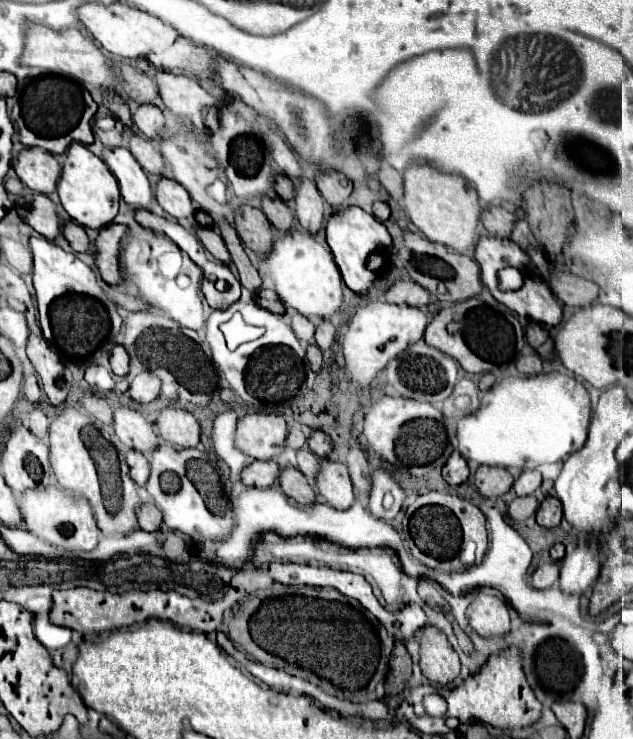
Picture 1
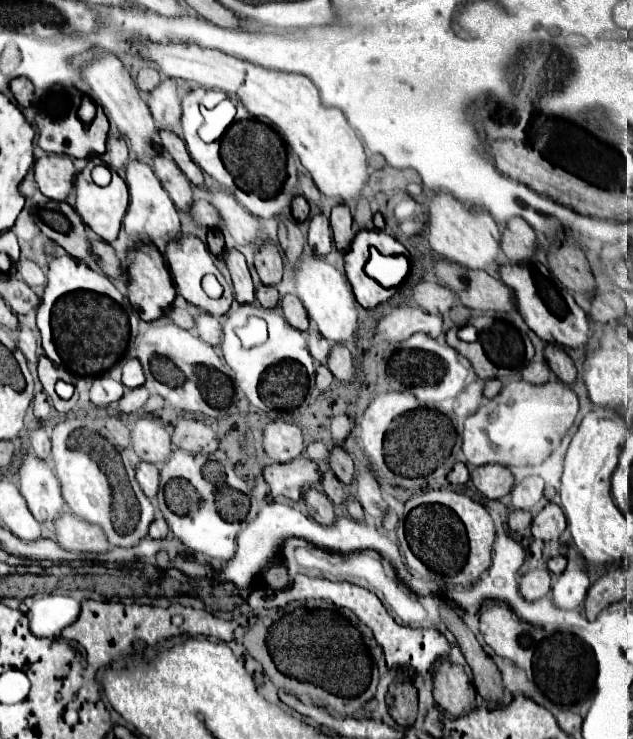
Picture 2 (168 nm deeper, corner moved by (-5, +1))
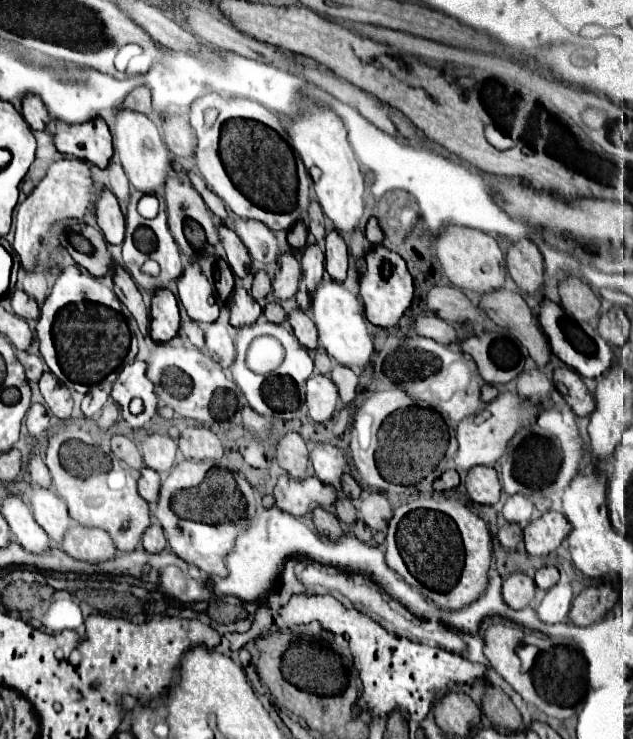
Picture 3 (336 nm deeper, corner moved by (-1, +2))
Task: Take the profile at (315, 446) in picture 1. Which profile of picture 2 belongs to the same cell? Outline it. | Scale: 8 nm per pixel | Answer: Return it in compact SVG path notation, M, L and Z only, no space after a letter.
M339 446L331 448L329 464L331 464L335 476L337 476L343 484L351 484L351 482L353 482L353 474L355 474L353 460L351 460L351 456L349 456L343 448L339 448Z

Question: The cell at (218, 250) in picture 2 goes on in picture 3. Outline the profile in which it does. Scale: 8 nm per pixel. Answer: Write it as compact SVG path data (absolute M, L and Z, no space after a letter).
M219 259L217 267L219 267L219 277L215 279L215 287L217 287L219 297L225 301L229 297L229 293L233 291L233 273L225 259Z

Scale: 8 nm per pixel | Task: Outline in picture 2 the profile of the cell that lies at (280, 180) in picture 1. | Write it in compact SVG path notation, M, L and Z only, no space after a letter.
M297 196L293 200L293 218L297 222L305 222L309 218L309 204L307 204L307 200L303 196Z

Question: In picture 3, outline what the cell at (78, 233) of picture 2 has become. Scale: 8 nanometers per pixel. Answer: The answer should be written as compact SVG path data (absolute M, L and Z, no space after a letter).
M77 223L77 227L79 227L79 233L91 241L93 253L89 253L89 255L87 253L79 253L71 245L65 245L67 251L69 251L69 255L75 259L75 263L79 263L81 267L85 267L93 275L97 275L97 277L109 275L111 269L113 269L113 257L107 251L107 241L103 239L103 235L97 229L89 227L85 223Z

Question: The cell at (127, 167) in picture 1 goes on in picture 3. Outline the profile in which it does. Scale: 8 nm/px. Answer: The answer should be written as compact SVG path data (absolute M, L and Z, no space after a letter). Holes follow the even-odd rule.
M133 191L131 199L129 199L129 207L127 207L127 215L125 215L125 241L121 243L121 259L127 267L127 271L131 273L131 277L135 279L135 283L141 289L145 289L147 293L153 293L155 289L167 287L171 281L175 281L183 273L183 267L181 267L181 259L179 259L179 247L169 231L169 225L167 225L165 201L159 199L159 213L155 219L143 219L135 209L141 195L143 193ZM147 261L155 261L159 265L159 275L149 275L143 271L143 265Z

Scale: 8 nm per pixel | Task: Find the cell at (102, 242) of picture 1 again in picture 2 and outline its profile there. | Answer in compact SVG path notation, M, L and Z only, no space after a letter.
M143 244L143 248L135 248L129 250L129 258L131 258L131 266L127 268L129 274L129 298L131 304L137 308L139 316L145 322L153 322L157 318L161 318L163 314L167 314L169 306L175 300L175 286L173 286L173 278L169 272L169 266L165 262L165 258L159 254L159 250L151 248L149 244Z

